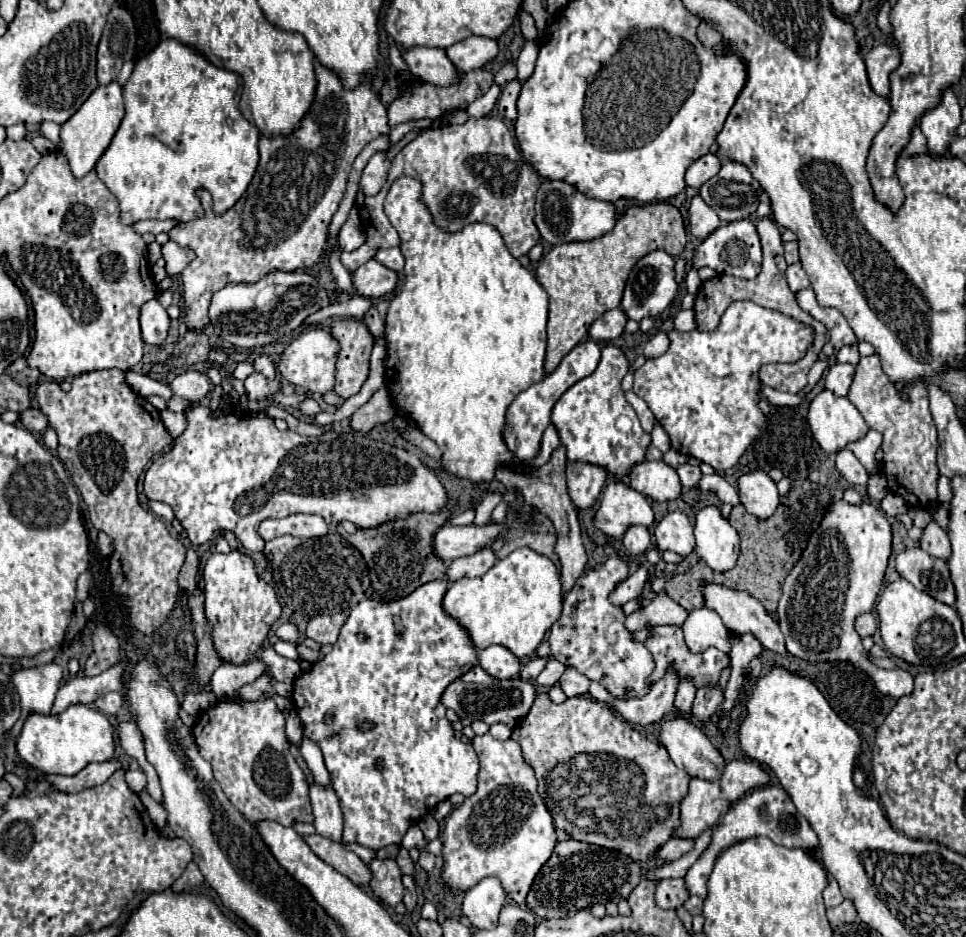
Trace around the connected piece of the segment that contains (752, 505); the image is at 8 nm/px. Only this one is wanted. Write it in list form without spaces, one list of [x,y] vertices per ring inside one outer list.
[[[764,471],[742,475],[738,493],[740,493],[740,501],[746,507],[746,511],[758,519],[772,517],[780,501],[776,483]]]

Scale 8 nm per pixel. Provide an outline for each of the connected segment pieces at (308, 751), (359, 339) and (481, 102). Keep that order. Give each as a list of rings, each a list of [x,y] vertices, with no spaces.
[[[302,737],[300,753],[302,753],[306,765],[310,767],[312,775],[314,775],[314,781],[320,783],[320,785],[330,785],[330,775],[324,767],[324,759],[322,759],[322,751],[318,749],[318,743],[310,741],[308,737]]]
[[[356,319],[332,321],[330,333],[340,343],[334,391],[348,399],[356,395],[368,379],[374,337],[370,335],[368,327]]]
[[[492,85],[486,95],[482,95],[478,101],[474,101],[474,103],[468,105],[466,113],[470,117],[486,117],[492,111],[492,107],[496,105],[498,97],[500,97],[500,87],[498,85]]]

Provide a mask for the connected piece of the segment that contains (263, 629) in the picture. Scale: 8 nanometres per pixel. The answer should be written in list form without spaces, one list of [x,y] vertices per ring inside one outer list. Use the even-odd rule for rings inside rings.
[[[214,551],[204,565],[206,617],[212,625],[212,639],[218,655],[234,665],[252,659],[266,639],[272,623],[280,617],[280,605],[274,589],[262,581],[254,569],[254,561],[238,551]]]

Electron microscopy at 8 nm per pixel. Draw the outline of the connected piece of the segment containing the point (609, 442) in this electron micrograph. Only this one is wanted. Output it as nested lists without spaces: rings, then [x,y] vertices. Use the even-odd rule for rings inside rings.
[[[614,345],[604,347],[598,369],[574,383],[552,409],[552,425],[558,429],[562,445],[566,445],[566,457],[570,461],[586,461],[606,467],[618,479],[628,473],[630,465],[644,461],[646,447],[650,445],[650,435],[642,431],[636,411],[624,399],[620,389],[620,381],[628,369],[630,363],[622,349]]]

